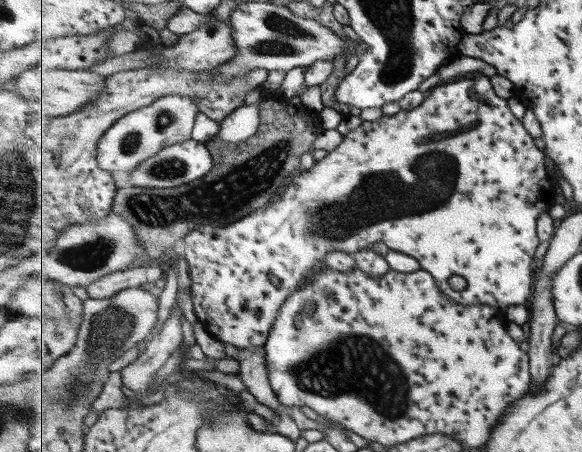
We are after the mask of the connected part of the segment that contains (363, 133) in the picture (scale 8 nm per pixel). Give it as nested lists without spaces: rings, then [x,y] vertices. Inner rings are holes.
[[[476,73],[472,79],[458,80],[442,86],[435,86],[422,104],[410,111],[400,111],[392,116],[383,115],[374,121],[366,121],[353,131],[345,135],[345,139],[337,149],[314,162],[309,170],[301,170],[281,193],[275,202],[267,207],[249,212],[242,220],[233,222],[225,227],[199,226],[185,237],[184,258],[191,267],[191,279],[193,279],[193,291],[191,298],[196,309],[197,320],[207,332],[219,339],[224,344],[235,345],[240,349],[255,349],[264,347],[271,335],[271,329],[282,313],[283,303],[299,291],[311,277],[314,277],[325,265],[325,257],[331,251],[343,251],[343,253],[355,254],[363,249],[370,249],[371,245],[382,241],[393,251],[407,253],[419,260],[422,269],[430,271],[439,289],[453,299],[459,305],[487,304],[496,309],[505,311],[511,305],[524,305],[532,297],[533,289],[533,261],[537,247],[541,245],[541,238],[537,237],[537,219],[547,212],[551,205],[555,204],[555,185],[549,179],[547,167],[545,167],[545,155],[543,147],[527,131],[522,119],[517,119],[509,103],[501,97],[497,97],[489,76]],[[460,275],[467,281],[467,286],[461,291],[454,291],[449,287],[449,277]]]

